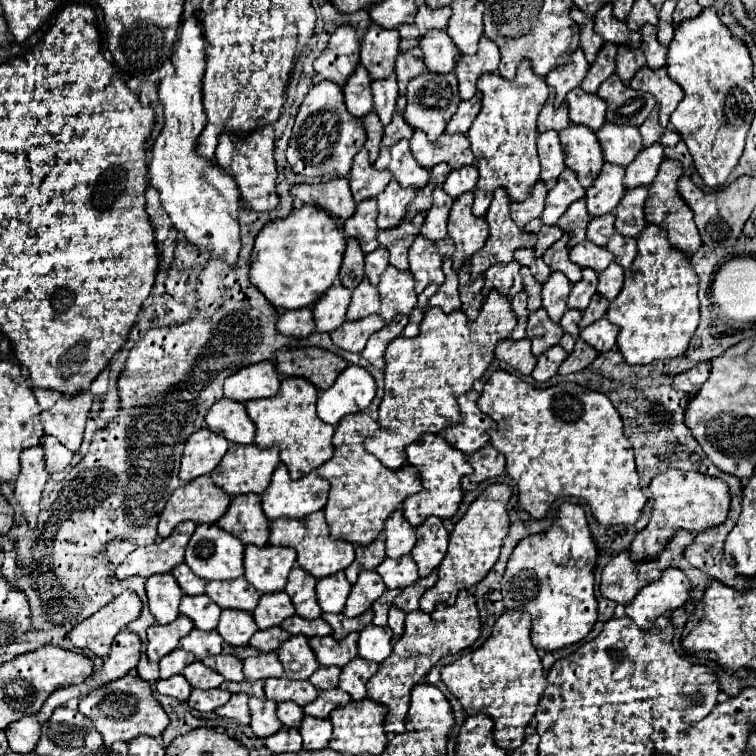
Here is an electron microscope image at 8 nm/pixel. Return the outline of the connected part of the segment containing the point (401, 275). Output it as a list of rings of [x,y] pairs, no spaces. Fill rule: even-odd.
[[[392,265],[380,275],[380,317],[390,323],[396,315],[410,315],[416,307],[416,291],[414,277],[408,271],[400,271]]]

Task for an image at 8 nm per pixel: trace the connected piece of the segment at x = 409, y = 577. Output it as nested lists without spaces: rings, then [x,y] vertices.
[[[386,557],[376,567],[376,571],[384,579],[388,589],[406,589],[408,585],[414,585],[416,579],[420,577],[412,557],[400,557],[400,559]]]

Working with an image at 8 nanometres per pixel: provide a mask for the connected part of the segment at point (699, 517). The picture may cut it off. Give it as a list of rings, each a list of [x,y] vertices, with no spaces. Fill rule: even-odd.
[[[668,469],[656,475],[650,483],[650,491],[654,493],[654,511],[646,529],[642,529],[630,545],[630,559],[644,561],[658,557],[666,545],[672,541],[678,529],[686,529],[690,533],[700,533],[710,527],[716,527],[726,521],[730,511],[730,493],[728,485],[716,477],[704,477],[700,473],[684,473],[676,469]]]

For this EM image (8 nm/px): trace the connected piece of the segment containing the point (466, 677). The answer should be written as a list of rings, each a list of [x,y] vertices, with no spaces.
[[[506,611],[498,617],[492,635],[484,645],[458,661],[446,665],[440,673],[448,691],[462,703],[468,715],[486,713],[494,719],[494,739],[506,751],[522,745],[524,729],[536,713],[536,705],[546,689],[546,671],[530,641],[532,617],[524,611]]]

